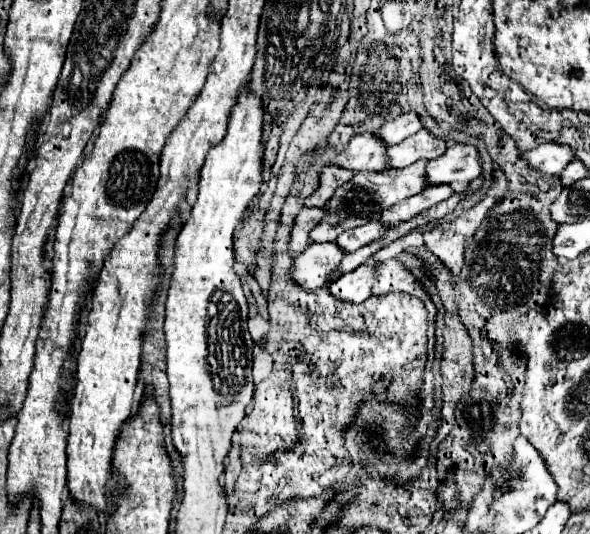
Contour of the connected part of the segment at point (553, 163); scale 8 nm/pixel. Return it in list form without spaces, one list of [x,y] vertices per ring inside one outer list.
[[[546,143],[546,145],[526,151],[524,159],[528,161],[530,167],[534,167],[538,171],[558,175],[564,171],[566,163],[570,163],[570,159],[574,159],[574,149],[560,145],[560,143]]]

